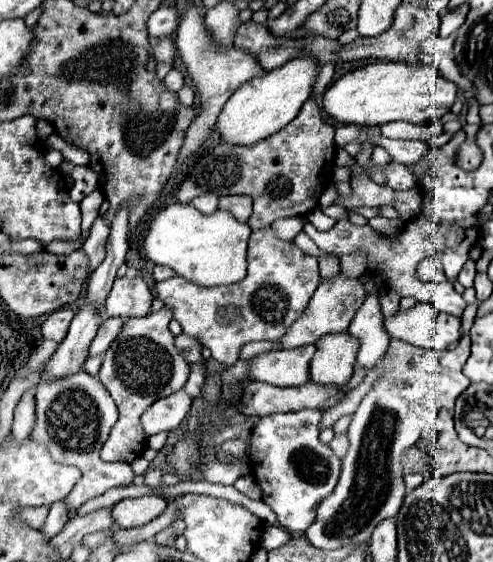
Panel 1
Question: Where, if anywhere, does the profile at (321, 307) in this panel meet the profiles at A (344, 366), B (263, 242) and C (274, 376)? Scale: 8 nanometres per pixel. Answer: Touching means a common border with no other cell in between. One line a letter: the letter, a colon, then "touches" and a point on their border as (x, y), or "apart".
A: touches (328, 334)
B: touches (302, 312)
C: touches (296, 347)

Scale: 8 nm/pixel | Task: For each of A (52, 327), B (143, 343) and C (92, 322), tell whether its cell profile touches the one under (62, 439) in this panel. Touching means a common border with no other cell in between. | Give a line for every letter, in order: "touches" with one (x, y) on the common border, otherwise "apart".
A: apart
B: touches (112, 426)
C: touches (62, 378)

